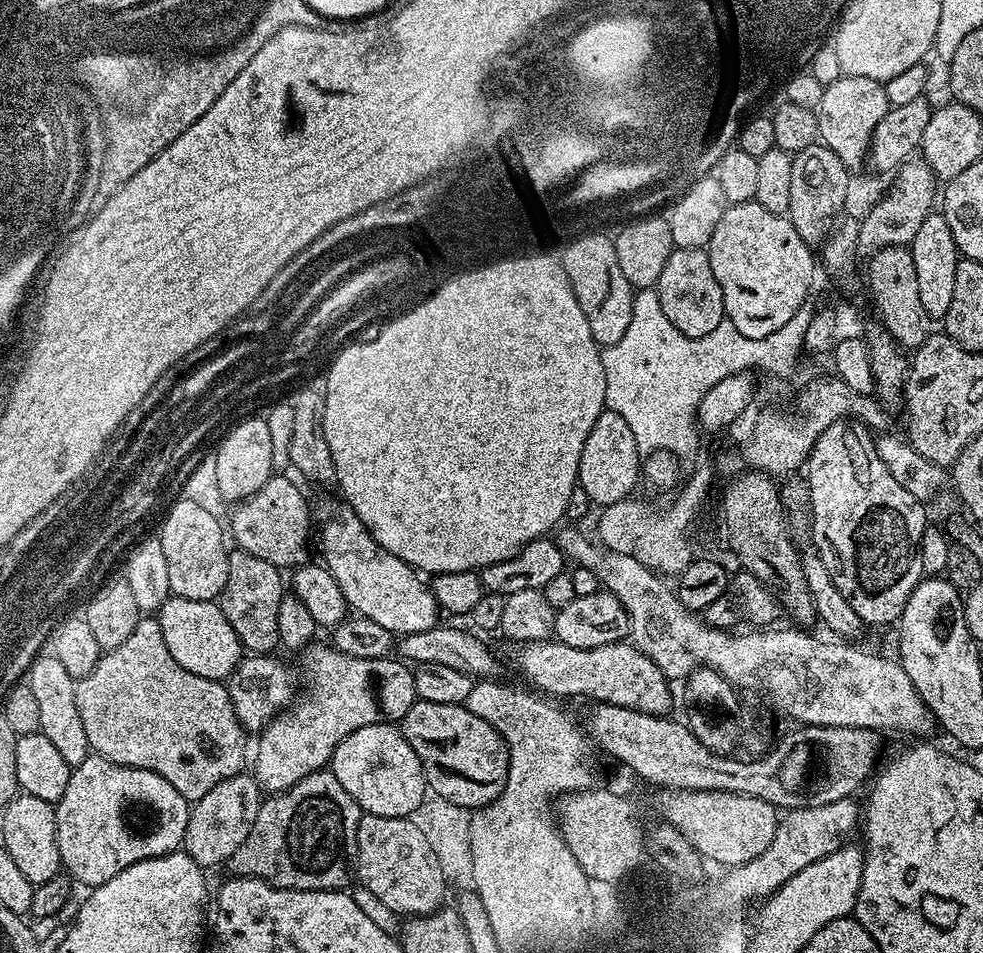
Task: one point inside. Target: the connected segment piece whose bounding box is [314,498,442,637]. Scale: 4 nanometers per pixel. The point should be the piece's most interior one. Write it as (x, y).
(384, 589)

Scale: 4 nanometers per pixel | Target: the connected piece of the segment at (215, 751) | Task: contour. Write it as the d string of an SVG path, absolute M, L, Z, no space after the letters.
M141 615L138 626L134 626L130 638L126 638L126 642L122 642L122 646L114 646L114 650L104 652L100 661L94 666L94 670L90 670L90 674L81 676L76 680L76 701L78 702L78 718L82 718L82 730L86 730L88 747L95 755L106 758L111 764L150 770L154 774L166 778L166 782L170 782L170 786L174 786L174 790L178 790L178 794L182 794L185 800L189 802L200 800L220 782L234 778L235 775L245 771L244 759L248 756L247 738L249 739L249 737L240 724L227 687L221 681L198 678L198 674L190 674L190 670L182 670L182 666L178 666L178 662L174 662L170 650L166 650L166 638L162 638L162 626L155 615Z

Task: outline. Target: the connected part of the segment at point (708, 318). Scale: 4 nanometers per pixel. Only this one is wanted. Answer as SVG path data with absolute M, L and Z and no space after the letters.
M673 247L670 258L666 258L666 266L662 266L662 278L658 278L655 289L662 314L690 338L702 338L710 334L710 330L718 330L726 318L722 286L718 286L718 278L714 278L714 270L710 270L710 258L704 248Z

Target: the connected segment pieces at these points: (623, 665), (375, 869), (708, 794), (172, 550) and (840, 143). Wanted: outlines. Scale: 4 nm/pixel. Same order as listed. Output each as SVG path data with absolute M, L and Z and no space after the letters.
M549 638L536 640L533 644L521 643L519 648L516 664L521 674L533 684L533 689L549 697L589 696L592 702L626 706L639 712L649 712L651 716L671 713L672 692L668 689L670 684L664 672L631 643L575 648Z
M361 815L354 872L360 875L359 883L368 888L370 894L382 902L382 906L390 906L390 910L394 910L401 918L429 916L445 903L446 869L438 860L438 854L434 854L426 842L425 835L409 818Z
M664 790L659 793L660 812L698 850L719 863L742 864L757 858L774 838L778 809L762 798L722 790Z
M196 500L178 501L162 521L167 528L164 528L164 532L158 537L166 556L171 595L191 600L215 601L226 586L228 573L229 549L224 548L225 525L223 528L219 518Z
M841 74L833 84L827 85L822 102L814 109L819 139L842 160L849 170L869 159L869 148L875 127L878 126L890 105L881 81L874 78L854 78Z

